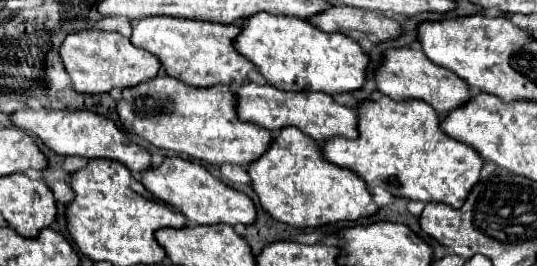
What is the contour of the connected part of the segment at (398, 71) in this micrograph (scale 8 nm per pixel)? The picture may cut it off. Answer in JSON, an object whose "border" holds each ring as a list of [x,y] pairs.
{"border":[[[387,48],[381,64],[375,68],[373,74],[375,74],[377,88],[385,96],[393,100],[409,100],[409,98],[425,100],[441,116],[443,112],[447,114],[451,108],[457,108],[471,98],[465,80],[459,80],[459,76],[455,76],[453,72],[433,64],[421,50],[415,48]]]}

